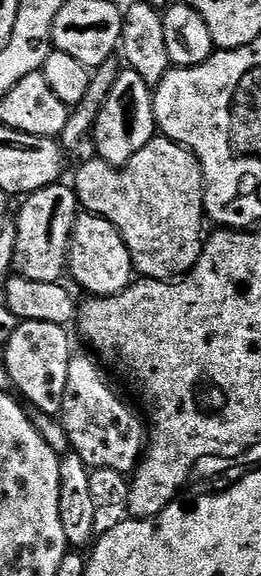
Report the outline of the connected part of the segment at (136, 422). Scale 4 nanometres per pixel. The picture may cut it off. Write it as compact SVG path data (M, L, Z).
M73 356L70 379L62 402L63 413L64 421L79 449L78 456L86 466L96 471L113 469L128 475L136 464L141 464L142 454L150 441L150 437L144 434L144 421L134 406L127 405L112 390L107 375L100 370L94 358Z

